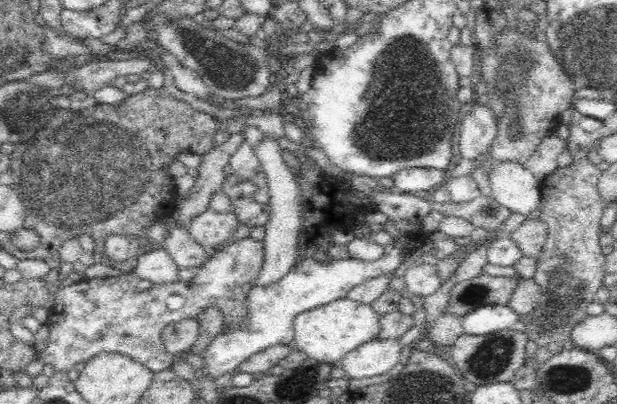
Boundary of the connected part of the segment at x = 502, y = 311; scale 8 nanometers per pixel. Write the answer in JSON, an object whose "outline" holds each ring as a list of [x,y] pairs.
{"outline":[[[483,305],[462,317],[462,328],[465,334],[485,335],[512,328],[520,319],[508,305]]]}

